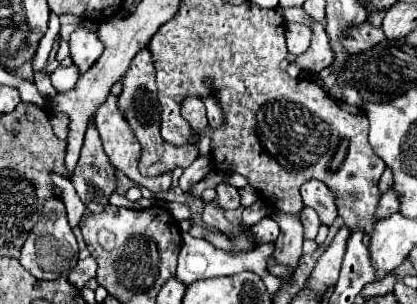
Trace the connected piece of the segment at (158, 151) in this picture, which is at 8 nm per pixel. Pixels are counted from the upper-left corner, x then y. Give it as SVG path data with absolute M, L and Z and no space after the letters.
M142 49L136 53L136 57L132 59L126 75L122 77L123 90L118 97L119 109L126 115L126 119L130 121L140 145L142 145L142 159L140 159L140 171L146 177L154 177L166 171L172 171L176 167L188 167L192 165L192 161L198 157L198 145L196 143L188 143L182 147L170 147L170 143L166 143L160 137L158 131L158 99L156 99L156 69L152 63L152 55L148 49Z

